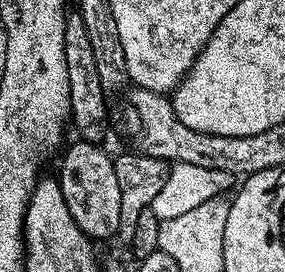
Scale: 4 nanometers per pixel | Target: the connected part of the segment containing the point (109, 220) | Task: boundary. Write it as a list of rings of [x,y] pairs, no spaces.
[[[75,139],[69,145],[62,150],[63,162],[59,165],[59,173],[57,172],[61,195],[65,195],[69,215],[73,215],[77,227],[88,238],[116,236],[121,219],[121,183],[117,183],[112,154],[107,154],[102,149],[104,146],[94,141]]]

